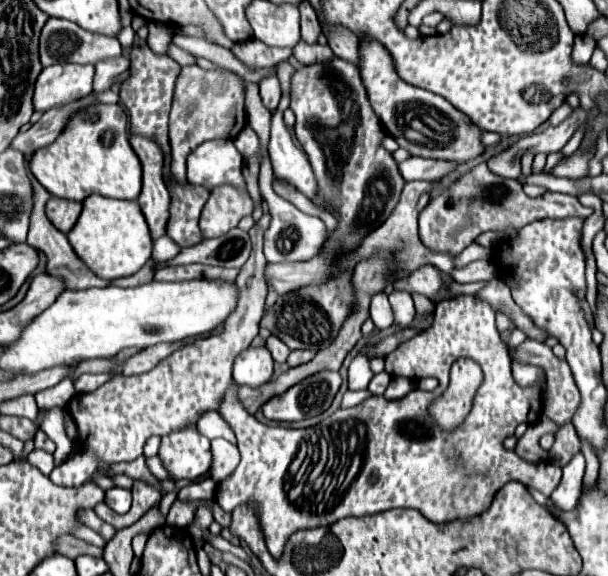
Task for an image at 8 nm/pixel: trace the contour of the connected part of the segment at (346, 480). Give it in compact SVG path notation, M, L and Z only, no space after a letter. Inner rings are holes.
M476 294L436 302L432 326L420 332L420 336L402 342L396 350L385 356L384 362L385 370L391 376L410 379L434 377L440 380L440 384L436 386L436 390L430 392L414 388L400 400L370 396L354 408L336 410L332 416L310 428L284 428L258 422L234 398L236 384L230 386L230 394L226 394L226 402L222 402L220 414L222 418L226 418L236 434L242 460L234 474L228 480L220 482L216 502L224 512L234 512L234 508L240 504L252 506L260 516L260 526L272 558L278 560L284 554L284 546L292 532L330 526L342 518L374 516L392 508L416 508L432 522L452 522L458 518L480 516L492 504L492 498L500 490L500 486L510 480L518 480L524 486L540 490L546 496L550 496L552 490L560 484L560 466L548 460L532 464L520 458L516 452L504 448L504 440L514 434L516 424L528 422L528 412L532 408L534 396L538 396L538 390L522 388L514 382L510 356L498 336L494 324L494 308L488 302L484 302L482 306ZM462 356L474 358L480 364L484 380L474 396L472 412L464 418L462 426L454 428L452 432L444 432L430 416L428 406L442 396L448 386L450 366Z

